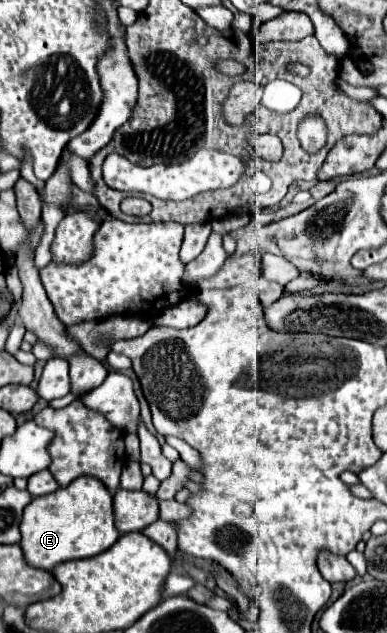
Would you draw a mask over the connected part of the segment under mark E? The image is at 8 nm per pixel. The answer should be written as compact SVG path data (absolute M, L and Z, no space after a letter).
M79 477L69 487L59 487L55 493L35 497L25 507L19 527L19 545L25 561L31 567L49 571L65 561L87 559L103 553L119 539L119 531L113 521L113 497L95 477Z

